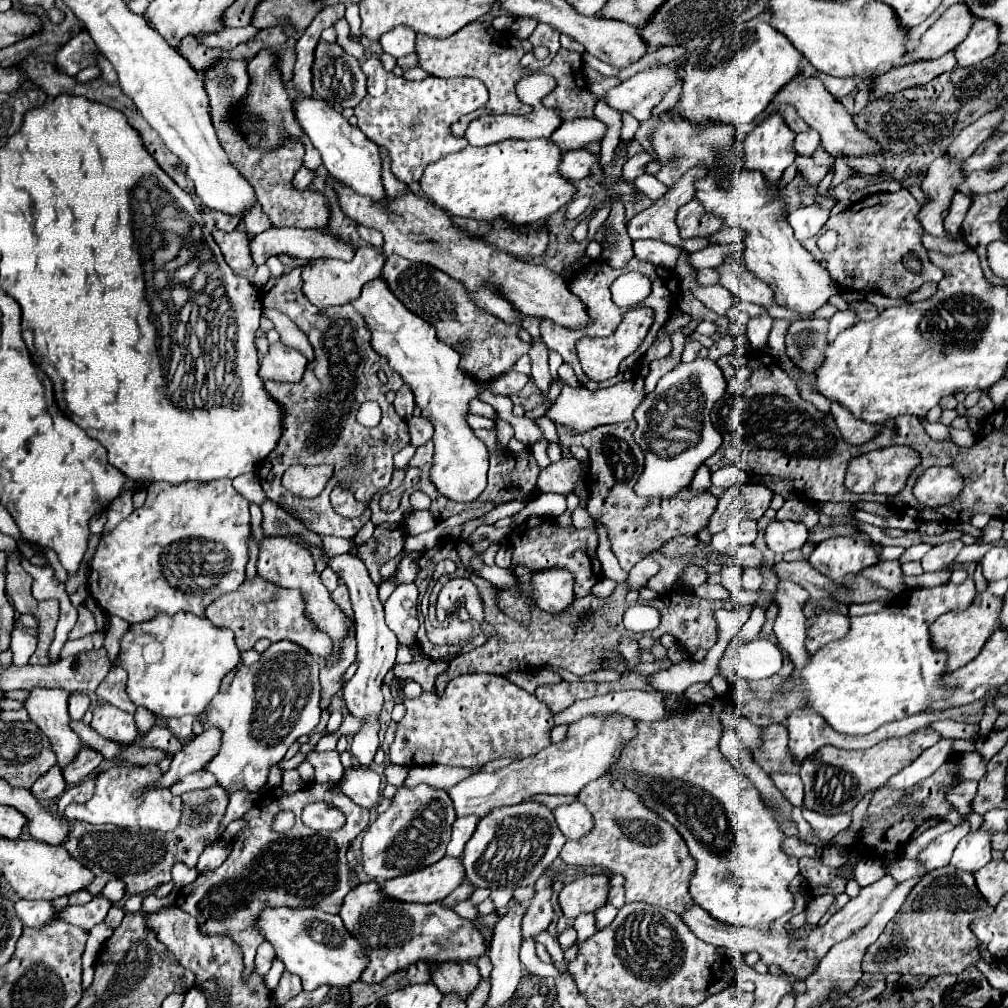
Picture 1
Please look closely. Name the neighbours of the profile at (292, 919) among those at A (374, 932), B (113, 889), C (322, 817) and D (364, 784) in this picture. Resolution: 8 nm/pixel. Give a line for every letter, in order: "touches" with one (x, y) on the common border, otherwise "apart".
A: touches (357, 942)
B: apart
C: apart
D: apart

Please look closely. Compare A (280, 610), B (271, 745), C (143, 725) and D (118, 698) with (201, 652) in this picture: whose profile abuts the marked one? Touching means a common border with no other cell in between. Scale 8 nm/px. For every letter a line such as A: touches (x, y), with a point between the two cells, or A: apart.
A: touches (224, 627)
B: touches (210, 702)
C: touches (150, 710)
D: touches (126, 686)

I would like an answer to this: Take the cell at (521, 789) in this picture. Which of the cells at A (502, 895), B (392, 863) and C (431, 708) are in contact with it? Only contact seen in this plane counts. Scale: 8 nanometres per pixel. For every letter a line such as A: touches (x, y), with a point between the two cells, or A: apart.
A: apart
B: touches (452, 803)
C: touches (533, 755)

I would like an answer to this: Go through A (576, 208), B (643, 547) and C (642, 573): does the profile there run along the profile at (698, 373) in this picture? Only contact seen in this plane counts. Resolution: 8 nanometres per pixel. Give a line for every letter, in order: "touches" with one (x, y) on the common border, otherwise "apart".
A: apart
B: touches (643, 470)
C: apart

